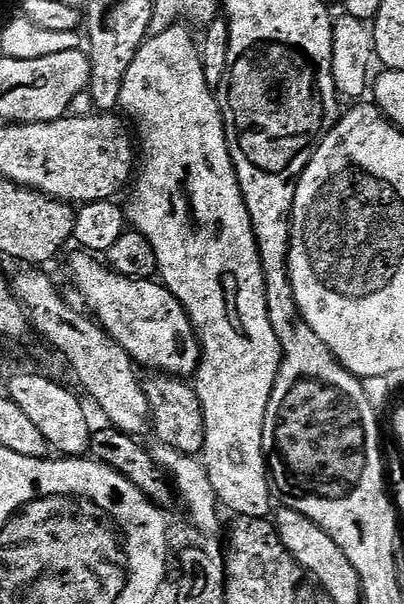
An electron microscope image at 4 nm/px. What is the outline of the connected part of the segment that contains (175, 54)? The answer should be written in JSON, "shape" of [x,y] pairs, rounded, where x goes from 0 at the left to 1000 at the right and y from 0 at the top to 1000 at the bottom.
{"shape":[[[438,40],[416,50],[399,50],[379,55],[361,68],[347,75],[347,84],[332,93],[322,113],[307,127],[307,154],[302,157],[302,182],[319,197],[337,200],[337,209],[347,214],[342,235],[356,240],[356,270],[342,275],[342,293],[334,296],[337,310],[327,315],[327,349],[319,346],[312,354],[314,366],[324,369],[332,381],[376,401],[379,414],[386,417],[389,449],[406,459],[401,467],[416,475],[421,485],[436,492],[458,510],[475,531],[483,551],[500,561],[500,591],[495,604],[483,614],[480,644],[495,659],[495,667],[505,677],[505,742],[500,747],[500,763],[515,781],[515,793],[530,808],[537,826],[554,831],[574,844],[594,844],[604,854],[653,854],[663,846],[663,765],[653,760],[653,704],[668,699],[668,674],[676,671],[673,644],[683,639],[683,624],[693,619],[693,603],[698,598],[698,581],[693,565],[673,541],[673,531],[663,522],[663,495],[658,492],[658,475],[644,445],[644,417],[634,412],[634,386],[624,381],[624,359],[604,336],[604,326],[589,305],[584,280],[574,270],[574,253],[564,248],[567,217],[550,187],[550,175],[535,171],[535,162],[525,157],[525,149],[515,144],[517,118],[502,106],[498,84],[490,81],[490,70],[475,65],[478,51],[463,41]]]}

